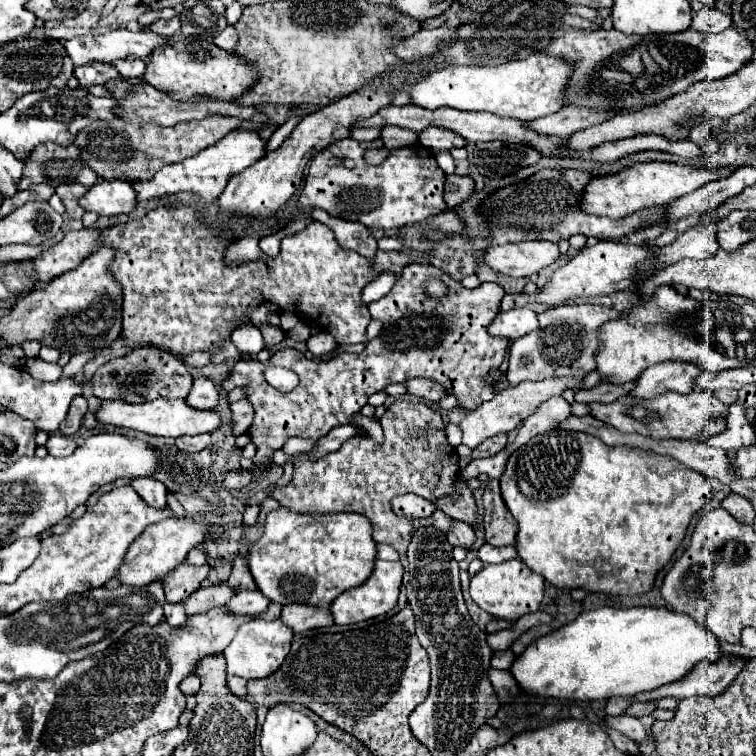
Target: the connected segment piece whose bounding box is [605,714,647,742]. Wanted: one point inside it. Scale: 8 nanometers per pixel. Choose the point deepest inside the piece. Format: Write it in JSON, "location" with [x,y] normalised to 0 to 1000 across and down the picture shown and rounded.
{"location":[829,959]}

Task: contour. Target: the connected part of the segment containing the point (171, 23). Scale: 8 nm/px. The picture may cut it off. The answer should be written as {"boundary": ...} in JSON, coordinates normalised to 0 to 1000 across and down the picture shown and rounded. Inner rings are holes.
{"boundary":[[[229,21],[226,26],[208,26],[208,29],[202,29],[202,32],[197,34],[200,42],[205,42],[205,45],[210,45],[210,48],[221,48],[221,50],[229,48],[229,45],[234,45],[237,37],[239,37],[237,21]]]}

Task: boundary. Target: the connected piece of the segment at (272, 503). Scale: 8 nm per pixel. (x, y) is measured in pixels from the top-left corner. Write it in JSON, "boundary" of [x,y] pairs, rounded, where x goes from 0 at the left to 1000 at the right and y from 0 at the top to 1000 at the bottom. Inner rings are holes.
{"boundary":[[[353,656],[348,664],[345,664],[345,675],[343,675],[343,693],[348,693],[351,690],[351,685],[353,685],[353,680],[358,677],[358,675],[366,675],[369,672],[369,664],[366,661],[361,661],[361,656]]]}

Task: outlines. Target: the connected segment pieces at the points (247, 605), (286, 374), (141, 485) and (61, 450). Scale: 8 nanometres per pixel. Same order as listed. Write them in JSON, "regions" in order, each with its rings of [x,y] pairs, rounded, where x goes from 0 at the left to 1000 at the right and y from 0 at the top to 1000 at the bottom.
{"regions":[[[[319,780],[298,802],[313,812],[343,815],[353,804],[353,791],[343,780]]],[[[361,484],[351,492],[351,500],[356,503],[356,508],[366,516],[374,516],[374,519],[382,519],[393,511],[393,497],[385,492],[385,489],[377,489],[377,487],[369,487],[369,484]]],[[[176,632],[173,640],[179,646],[179,651],[197,667],[205,672],[218,672],[221,667],[221,646],[202,632]]],[[[73,571],[73,574],[65,577],[60,593],[62,593],[62,598],[65,598],[67,603],[91,603],[91,601],[99,595],[99,585],[97,585],[94,579]]]]}

